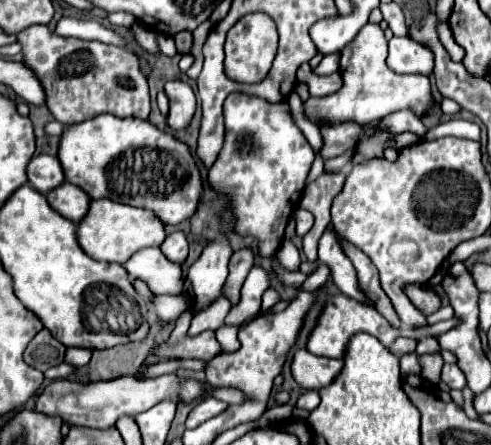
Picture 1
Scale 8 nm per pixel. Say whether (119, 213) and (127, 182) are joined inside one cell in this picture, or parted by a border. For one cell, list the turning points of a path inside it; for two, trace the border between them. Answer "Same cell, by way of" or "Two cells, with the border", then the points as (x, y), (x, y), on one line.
Two cells, with the border (91, 200), (109, 198), (109, 200), (125, 203), (132, 207), (149, 209), (165, 225)

